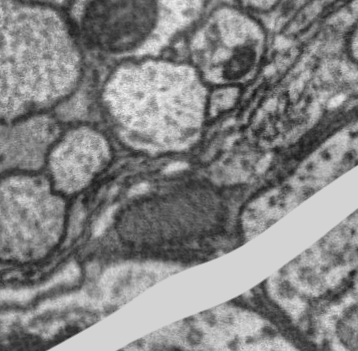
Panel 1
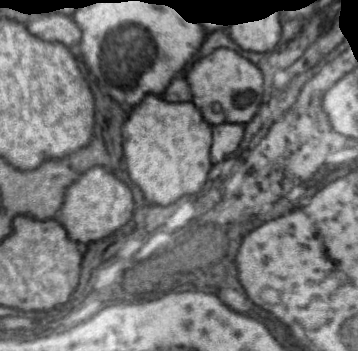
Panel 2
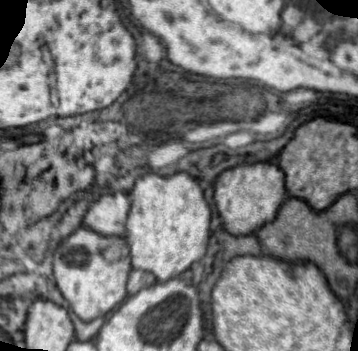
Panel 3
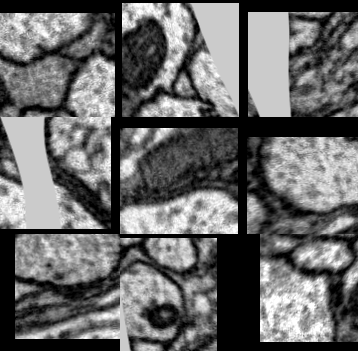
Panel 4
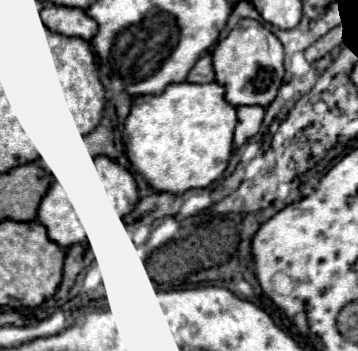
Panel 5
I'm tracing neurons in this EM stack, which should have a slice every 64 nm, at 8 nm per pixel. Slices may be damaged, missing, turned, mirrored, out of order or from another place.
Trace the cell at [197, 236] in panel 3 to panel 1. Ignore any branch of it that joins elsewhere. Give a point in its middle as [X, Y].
[155, 106]

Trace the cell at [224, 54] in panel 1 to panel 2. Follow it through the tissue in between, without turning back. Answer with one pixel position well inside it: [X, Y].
[227, 79]

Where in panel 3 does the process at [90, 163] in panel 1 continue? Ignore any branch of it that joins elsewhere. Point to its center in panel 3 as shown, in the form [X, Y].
[247, 195]

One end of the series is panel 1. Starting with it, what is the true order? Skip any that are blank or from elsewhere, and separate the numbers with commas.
1, 5, 4, 2, 3

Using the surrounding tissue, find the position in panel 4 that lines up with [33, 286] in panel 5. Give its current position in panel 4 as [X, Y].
[86, 265]

